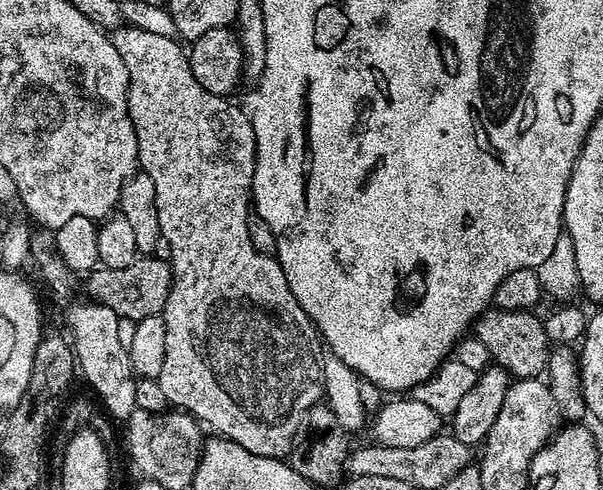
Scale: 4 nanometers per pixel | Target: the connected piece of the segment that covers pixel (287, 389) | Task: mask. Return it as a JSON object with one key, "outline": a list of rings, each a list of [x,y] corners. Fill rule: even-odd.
{"outline":[[[121,27],[117,32],[112,32],[111,38],[119,57],[123,57],[123,65],[127,65],[129,74],[129,116],[135,129],[137,138],[137,161],[140,170],[151,177],[155,185],[155,205],[159,213],[159,229],[164,246],[169,246],[167,260],[173,270],[173,283],[170,285],[170,293],[166,299],[163,318],[167,329],[167,341],[165,342],[165,356],[163,357],[163,369],[157,374],[156,381],[163,389],[163,394],[169,405],[188,412],[198,420],[206,419],[211,426],[215,427],[222,436],[233,440],[234,443],[243,445],[251,453],[266,455],[272,459],[288,456],[294,450],[293,423],[297,423],[304,417],[305,411],[309,411],[317,402],[324,400],[324,369],[322,367],[323,340],[317,327],[309,318],[304,309],[295,301],[291,289],[287,285],[287,277],[283,269],[277,264],[272,254],[265,254],[252,244],[251,235],[248,232],[248,217],[251,214],[251,200],[253,197],[253,170],[257,160],[257,146],[255,145],[255,133],[253,132],[253,120],[248,114],[245,115],[230,100],[223,95],[216,95],[195,79],[195,73],[191,73],[191,65],[186,48],[172,34],[164,35],[161,31],[148,31],[145,27]]]}

